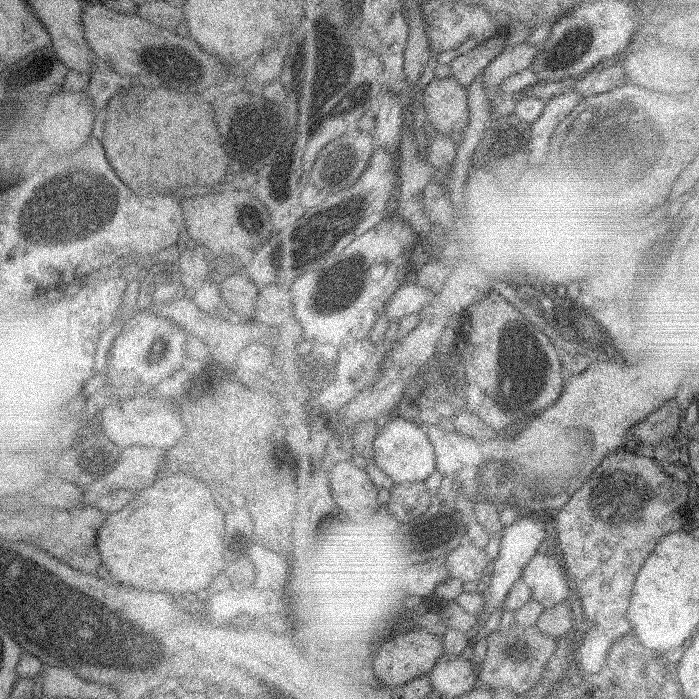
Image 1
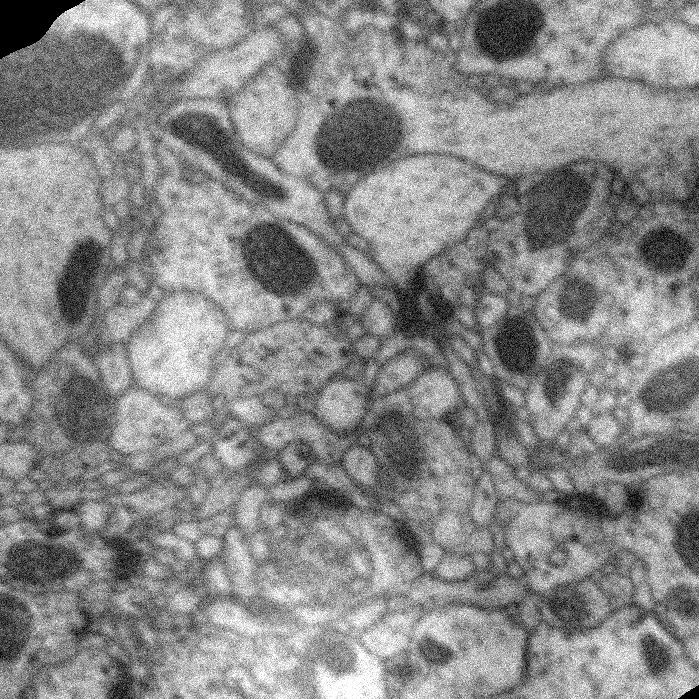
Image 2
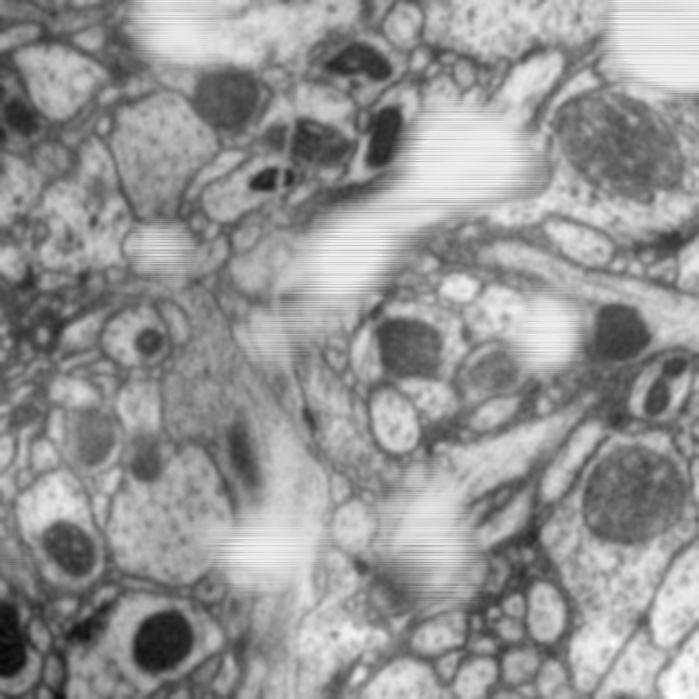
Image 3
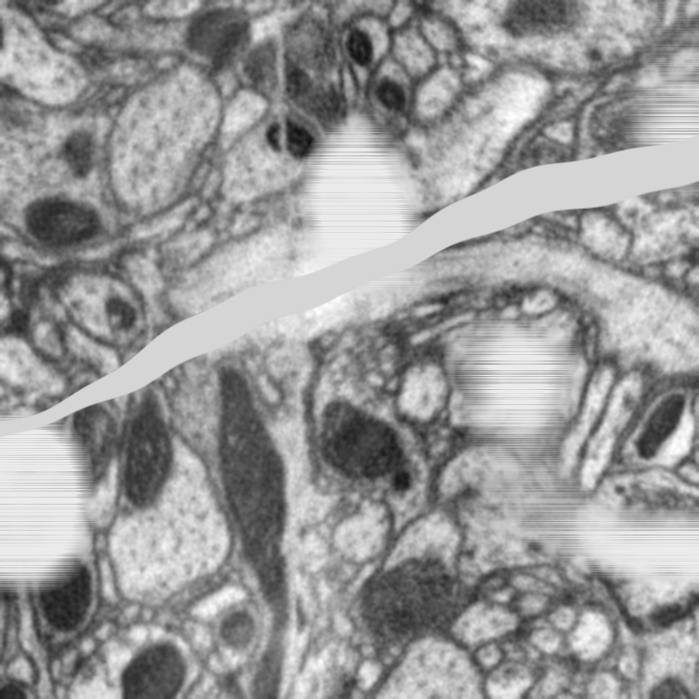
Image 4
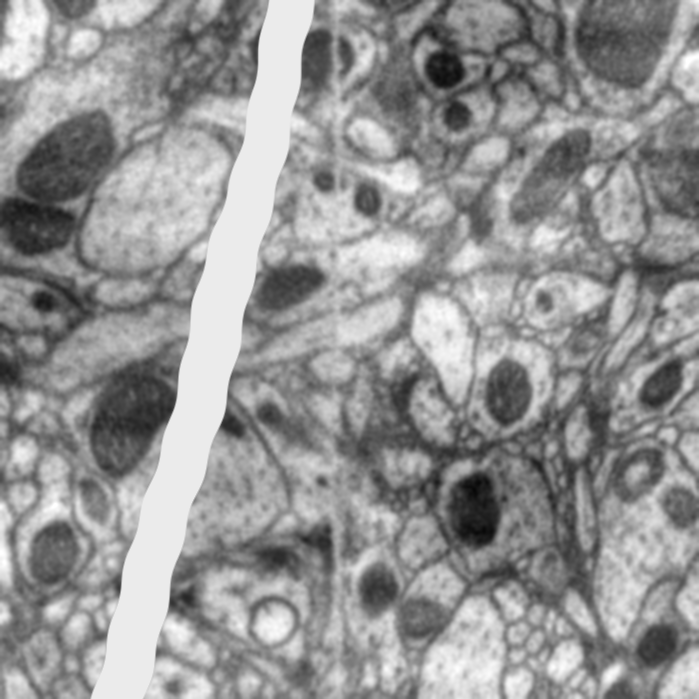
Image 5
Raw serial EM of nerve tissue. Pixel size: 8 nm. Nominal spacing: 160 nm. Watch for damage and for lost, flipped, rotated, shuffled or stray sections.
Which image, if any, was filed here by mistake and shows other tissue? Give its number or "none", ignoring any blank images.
2

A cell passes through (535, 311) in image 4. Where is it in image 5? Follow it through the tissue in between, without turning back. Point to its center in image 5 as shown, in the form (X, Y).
(554, 301)

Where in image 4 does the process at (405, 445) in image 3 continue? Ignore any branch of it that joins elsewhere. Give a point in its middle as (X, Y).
(424, 395)

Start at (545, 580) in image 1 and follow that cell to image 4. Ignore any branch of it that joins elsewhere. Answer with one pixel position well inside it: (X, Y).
(588, 644)

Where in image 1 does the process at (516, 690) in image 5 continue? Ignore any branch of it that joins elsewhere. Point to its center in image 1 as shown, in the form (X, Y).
(455, 675)

